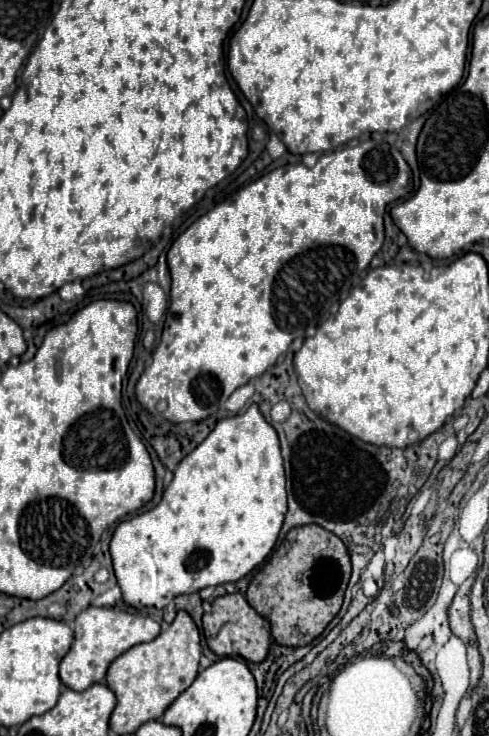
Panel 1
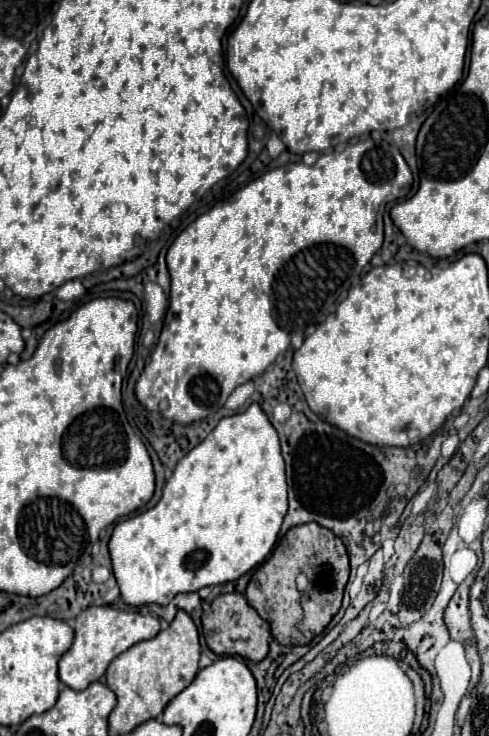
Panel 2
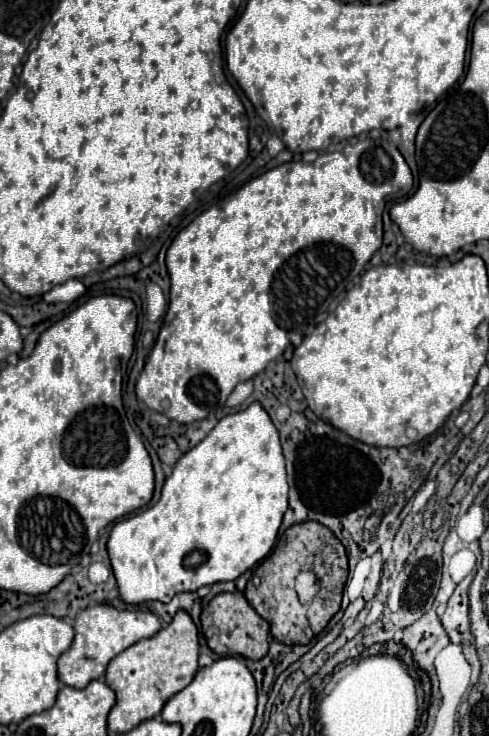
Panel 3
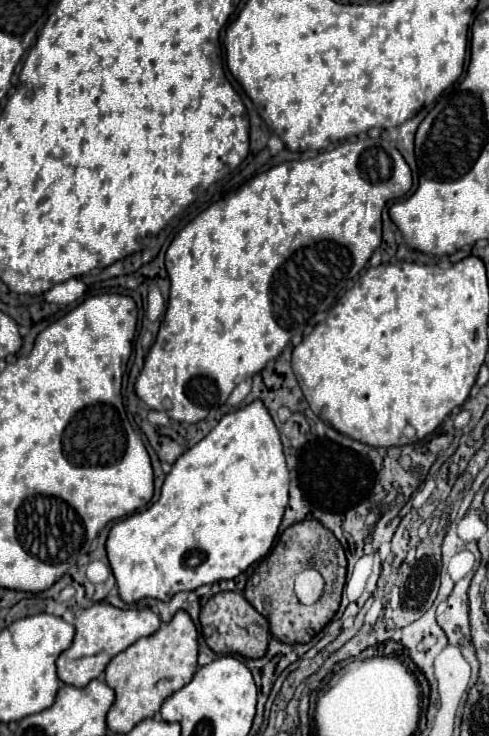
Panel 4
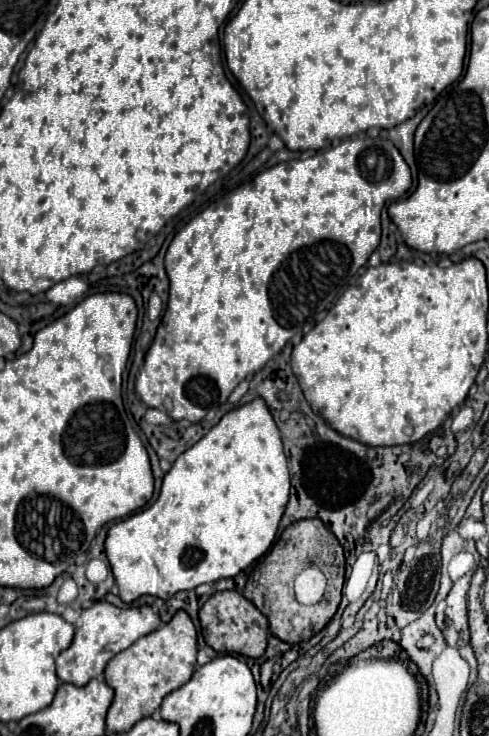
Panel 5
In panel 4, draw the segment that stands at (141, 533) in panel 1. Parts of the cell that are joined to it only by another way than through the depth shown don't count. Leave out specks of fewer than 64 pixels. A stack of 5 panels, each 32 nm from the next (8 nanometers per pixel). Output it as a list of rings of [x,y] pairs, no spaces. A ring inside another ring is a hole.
[[[254,400],[252,404],[226,414],[206,438],[176,460],[164,480],[158,502],[112,526],[106,550],[120,598],[128,604],[144,598],[168,602],[182,590],[196,590],[204,584],[240,576],[270,552],[288,500],[289,471],[282,454],[278,428],[264,404]]]

